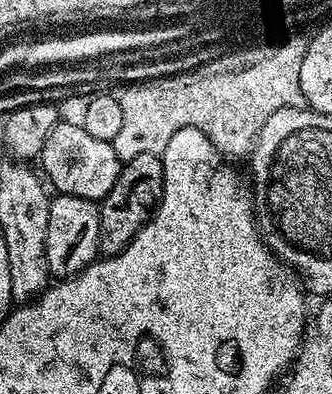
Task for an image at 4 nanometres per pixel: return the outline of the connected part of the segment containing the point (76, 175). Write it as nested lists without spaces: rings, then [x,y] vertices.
[[[65,120],[58,121],[48,135],[39,162],[43,164],[46,179],[50,183],[57,182],[58,193],[98,202],[110,192],[115,179],[121,173],[123,163],[115,154],[110,141],[92,138],[84,125],[65,122]]]

